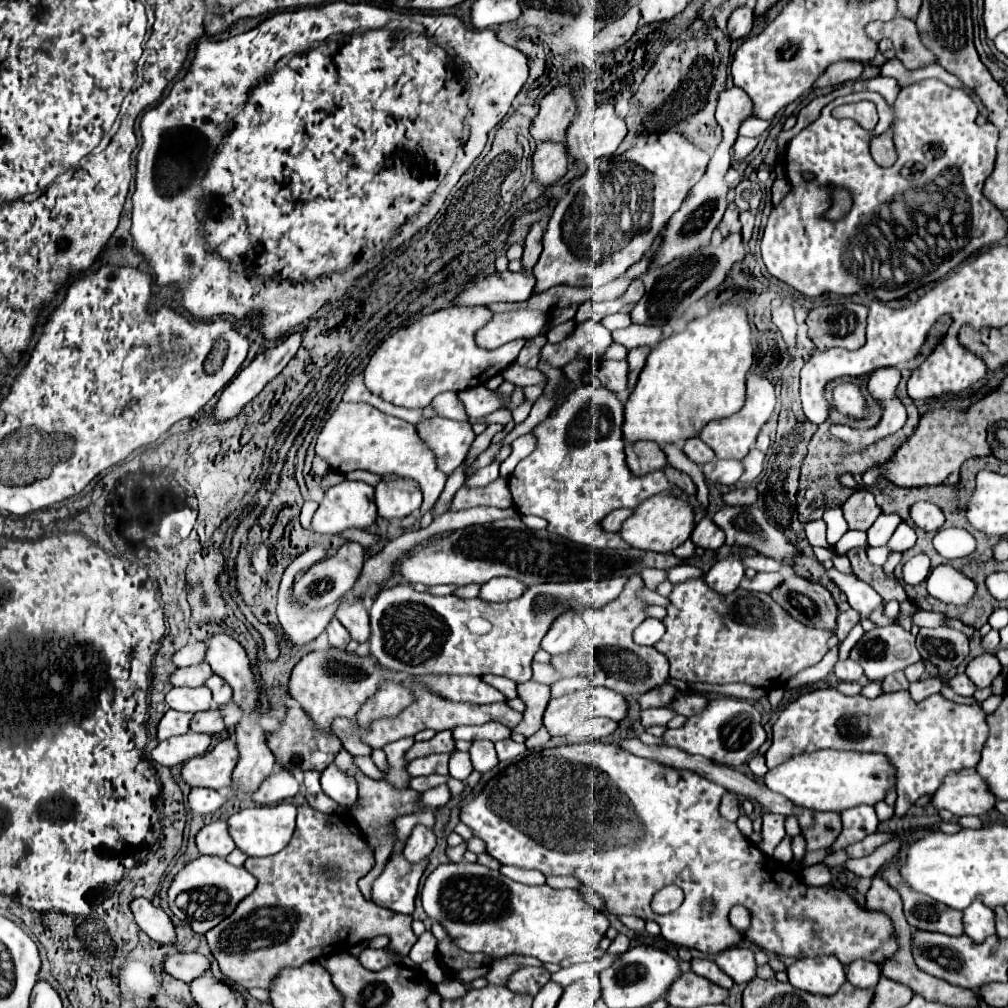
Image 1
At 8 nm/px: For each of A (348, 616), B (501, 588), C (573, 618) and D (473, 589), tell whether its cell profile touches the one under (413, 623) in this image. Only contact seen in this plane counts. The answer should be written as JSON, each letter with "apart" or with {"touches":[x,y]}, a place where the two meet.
{"A":{"touches":[369,628]},"B":{"touches":[503,601]},"C":{"touches":[554,620]},"D":{"touches":[465,598]}}

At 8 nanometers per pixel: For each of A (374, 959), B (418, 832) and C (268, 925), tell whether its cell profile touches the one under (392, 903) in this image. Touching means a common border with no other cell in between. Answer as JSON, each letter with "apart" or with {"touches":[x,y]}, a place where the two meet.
{"A":"apart","B":{"touches":[410,860]},"C":{"touches":[389,909]}}

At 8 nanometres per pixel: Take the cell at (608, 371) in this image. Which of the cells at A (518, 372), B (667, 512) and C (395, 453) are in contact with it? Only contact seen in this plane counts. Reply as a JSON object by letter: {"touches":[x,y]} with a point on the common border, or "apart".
{"A":"apart","B":"apart","C":"apart"}

